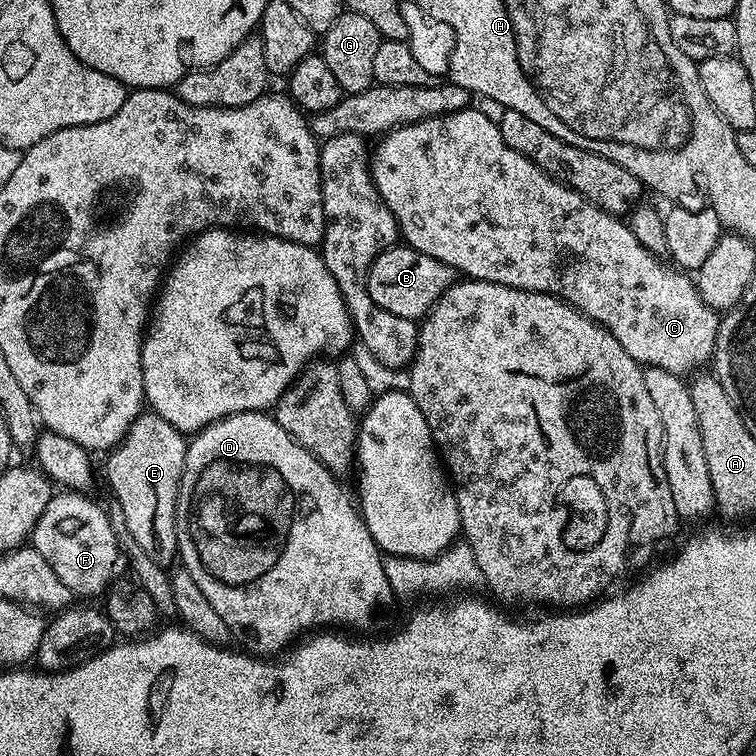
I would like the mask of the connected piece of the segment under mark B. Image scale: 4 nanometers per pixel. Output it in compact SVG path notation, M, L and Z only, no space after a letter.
M393 246L386 249L378 258L372 260L372 265L368 271L368 293L370 298L382 310L390 314L398 314L398 318L419 321L432 311L432 307L438 302L438 298L447 288L451 288L454 283L454 269L446 266L444 262L438 262L436 258L430 258L418 250L407 246Z

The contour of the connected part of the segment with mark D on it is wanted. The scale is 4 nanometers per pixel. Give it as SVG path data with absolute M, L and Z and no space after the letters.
M267 411L239 412L233 416L225 416L222 420L215 420L209 428L203 428L188 440L188 453L176 503L178 560L182 567L188 571L190 578L194 578L194 582L198 582L202 594L206 594L210 606L214 606L214 611L222 617L222 622L226 622L233 637L237 641L240 639L245 644L241 645L249 653L261 658L275 657L277 654L283 653L297 638L303 637L313 630L328 630L333 626L340 630L372 628L383 618L384 608L388 608L394 603L392 587L390 582L386 582L384 556L374 542L370 530L366 530L364 520L359 514L353 497L351 500L344 493L344 488L340 484L343 483L331 472L328 472L326 466L322 466L322 462L318 462L305 448L298 446L298 442L294 438L290 438L290 434L286 434L286 430L282 430L282 426L278 426L275 415L269 414Z

